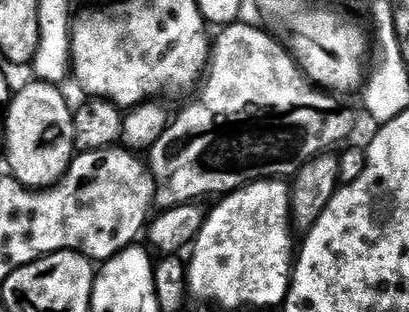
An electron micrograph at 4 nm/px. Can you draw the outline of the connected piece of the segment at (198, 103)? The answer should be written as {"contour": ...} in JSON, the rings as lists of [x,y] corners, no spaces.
{"contour":[[[239,22],[230,24],[219,29],[220,37],[215,37],[214,43],[210,48],[210,63],[207,65],[206,73],[208,72],[209,80],[205,82],[204,89],[200,92],[200,97],[196,101],[189,103],[187,106],[181,107],[175,113],[175,120],[184,120],[190,110],[194,112],[194,124],[192,130],[186,132],[186,136],[182,136],[182,140],[186,140],[184,150],[194,152],[196,160],[150,160],[150,171],[152,180],[156,183],[156,195],[154,204],[157,209],[167,210],[169,208],[178,207],[180,204],[190,204],[199,201],[199,196],[216,196],[215,198],[223,197],[230,192],[236,192],[239,188],[245,188],[247,184],[253,184],[256,180],[275,180],[277,178],[291,178],[296,175],[296,172],[303,164],[310,162],[316,156],[321,155],[325,150],[332,150],[335,144],[340,144],[352,131],[356,128],[356,116],[344,104],[339,104],[335,100],[335,95],[327,96],[324,92],[319,92],[306,77],[300,73],[298,65],[292,61],[292,56],[279,44],[275,35],[269,34],[263,27],[255,28]]]}

